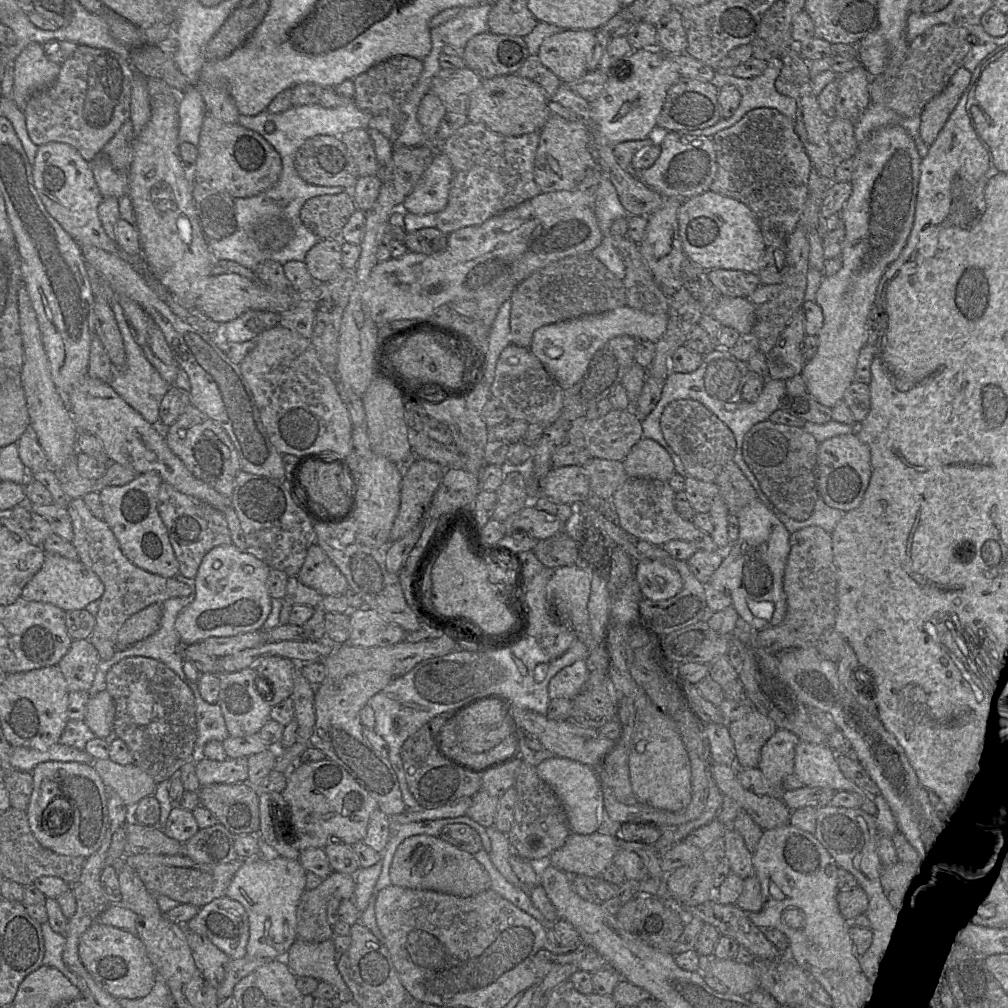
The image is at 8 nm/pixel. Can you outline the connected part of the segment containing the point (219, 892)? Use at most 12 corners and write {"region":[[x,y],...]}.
{"region":[[125,855],[155,897],[199,908],[225,896],[244,863]]}

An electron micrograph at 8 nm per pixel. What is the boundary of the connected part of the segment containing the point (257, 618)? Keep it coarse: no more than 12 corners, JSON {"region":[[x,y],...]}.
{"region":[[232,543],[212,548],[181,644],[261,630],[268,565]]}

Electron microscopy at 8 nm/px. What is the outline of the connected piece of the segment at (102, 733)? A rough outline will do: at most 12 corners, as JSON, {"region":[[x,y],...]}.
{"region":[[105,689],[87,702],[84,722],[98,738],[113,732],[115,704]]}

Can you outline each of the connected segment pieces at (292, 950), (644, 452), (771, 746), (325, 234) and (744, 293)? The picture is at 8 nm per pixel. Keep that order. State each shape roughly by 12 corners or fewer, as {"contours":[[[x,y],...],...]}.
{"contours":[[[297,938],[284,961],[296,977],[313,977],[352,995],[337,968],[332,940]],[[638,441],[622,462],[629,478],[668,481],[669,453]],[[778,729],[758,764],[773,794],[794,773],[800,739]],[[351,192],[304,203],[300,219],[321,240],[339,238],[356,210]],[[714,269],[707,275],[721,295],[747,298],[757,273]]]}

